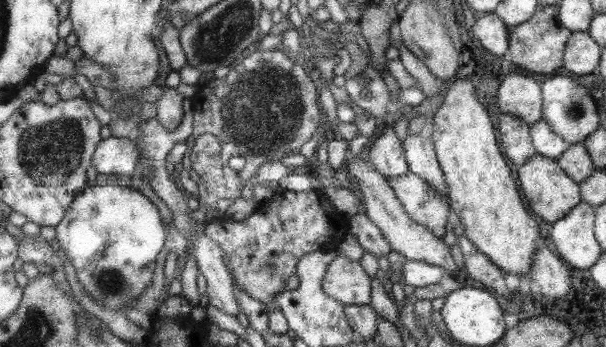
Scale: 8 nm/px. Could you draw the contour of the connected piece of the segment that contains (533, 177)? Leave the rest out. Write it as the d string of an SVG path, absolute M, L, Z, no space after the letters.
M536 153L533 158L529 158L525 165L518 169L519 183L522 183L523 195L534 212L547 223L555 223L566 217L575 206L581 201L579 195L579 185L573 181L556 160Z

